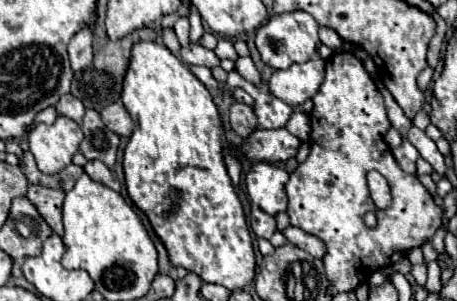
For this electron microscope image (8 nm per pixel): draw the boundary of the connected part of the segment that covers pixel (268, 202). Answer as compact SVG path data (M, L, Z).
M255 163L247 173L247 193L265 213L277 215L287 209L285 183L289 173L273 163Z

